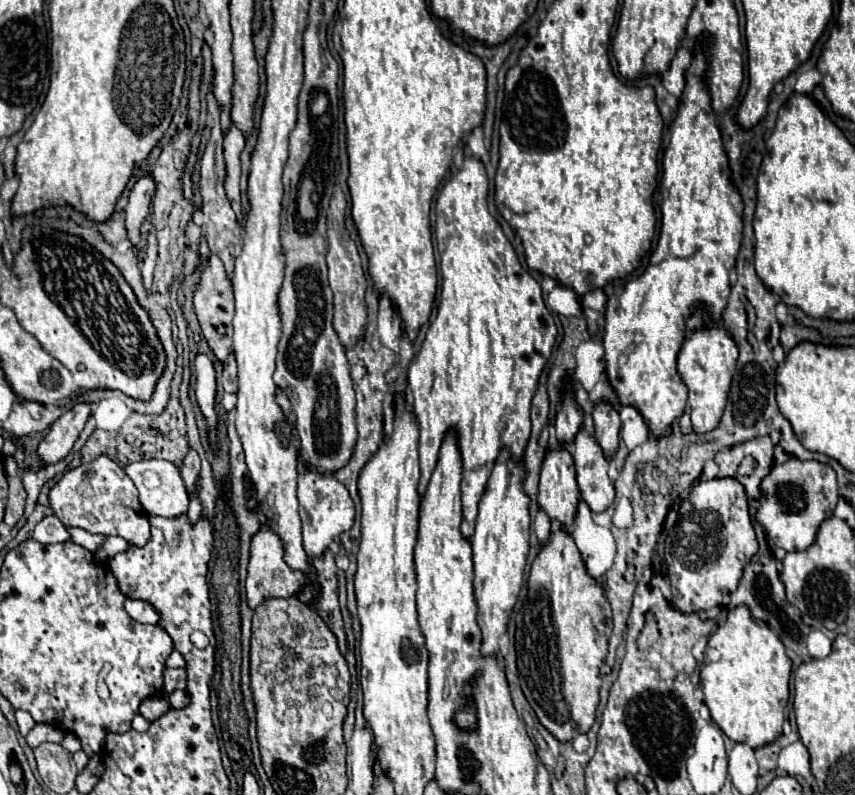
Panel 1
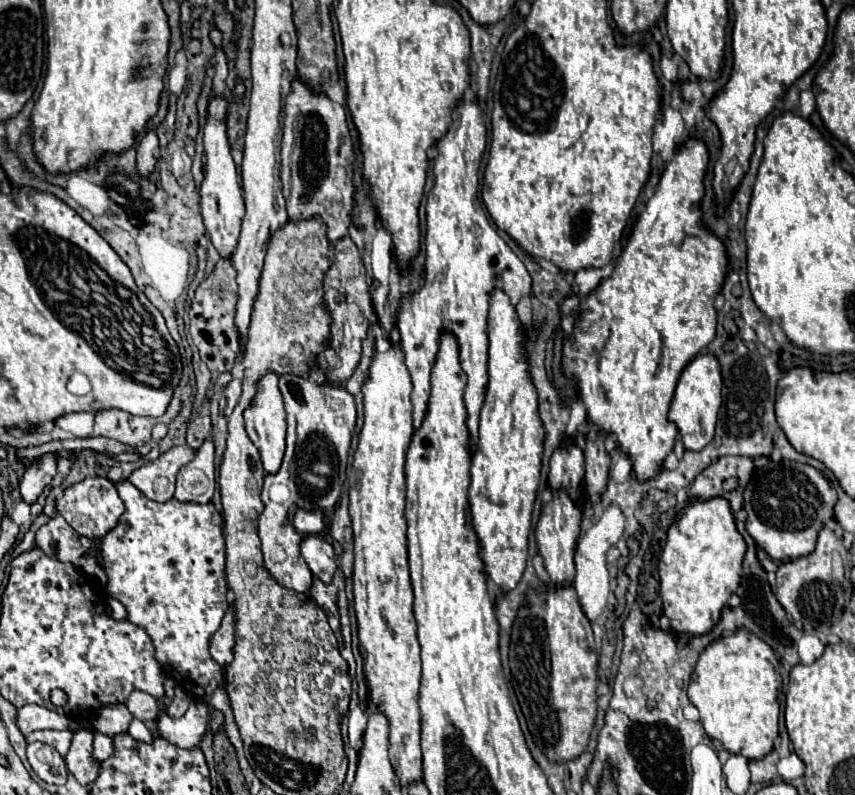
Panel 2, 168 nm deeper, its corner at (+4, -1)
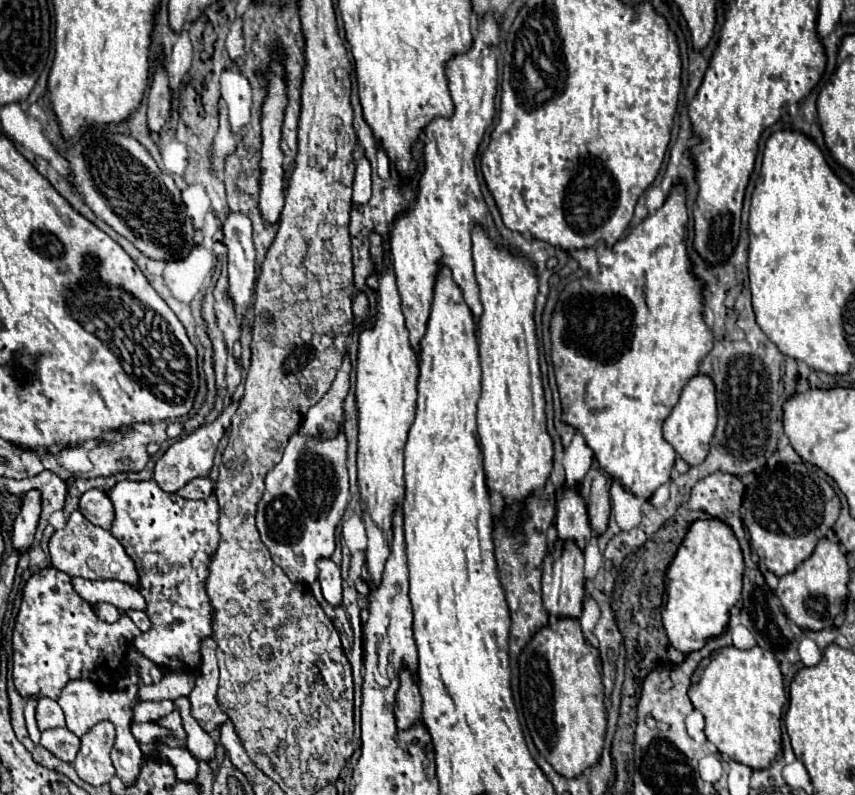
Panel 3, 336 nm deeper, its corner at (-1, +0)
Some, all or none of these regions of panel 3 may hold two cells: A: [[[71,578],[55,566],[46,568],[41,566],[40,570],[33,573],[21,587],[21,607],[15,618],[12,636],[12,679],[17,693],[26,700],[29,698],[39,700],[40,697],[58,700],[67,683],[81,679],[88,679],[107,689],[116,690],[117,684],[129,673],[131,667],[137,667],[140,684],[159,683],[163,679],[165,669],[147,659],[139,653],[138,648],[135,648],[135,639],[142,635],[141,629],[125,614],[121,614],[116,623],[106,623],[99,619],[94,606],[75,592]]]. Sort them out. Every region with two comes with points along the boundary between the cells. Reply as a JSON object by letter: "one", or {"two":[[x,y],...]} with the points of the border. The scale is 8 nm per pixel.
{"A":"one"}

